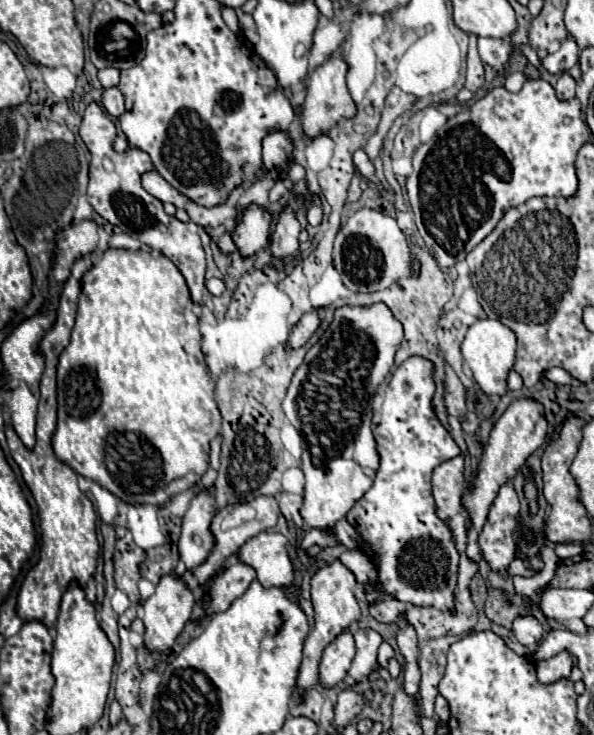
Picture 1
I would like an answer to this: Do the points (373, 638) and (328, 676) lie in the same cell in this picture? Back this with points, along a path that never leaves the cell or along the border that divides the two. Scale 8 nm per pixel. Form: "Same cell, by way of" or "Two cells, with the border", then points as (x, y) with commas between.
Two cells, with the border (348, 678), (348, 671), (351, 667), (353, 658), (356, 654), (356, 644), (353, 630)

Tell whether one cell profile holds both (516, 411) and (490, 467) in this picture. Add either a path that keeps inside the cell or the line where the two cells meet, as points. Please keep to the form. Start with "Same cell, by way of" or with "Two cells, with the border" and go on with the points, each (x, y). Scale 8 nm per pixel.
Same cell, by way of (499, 434)

